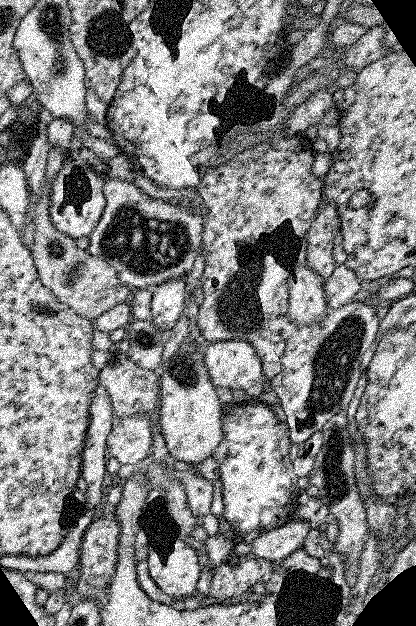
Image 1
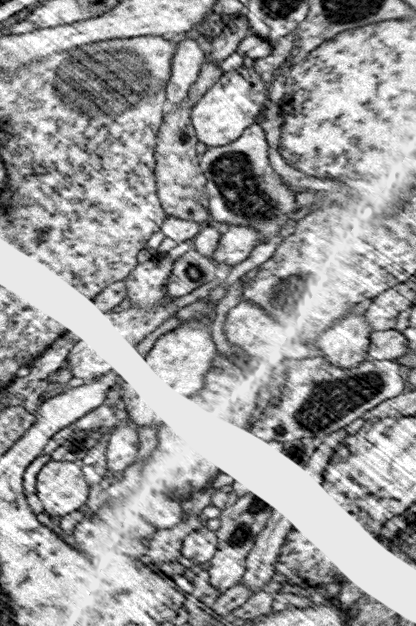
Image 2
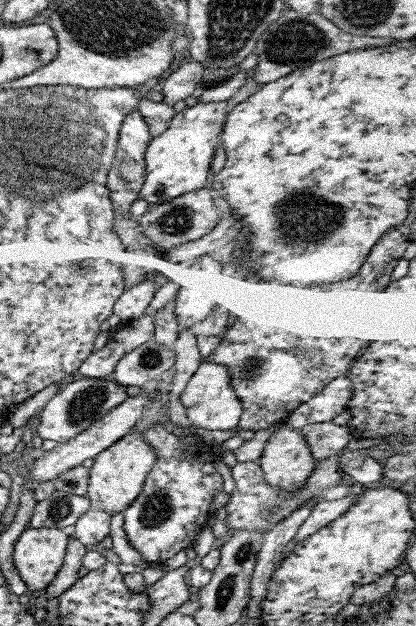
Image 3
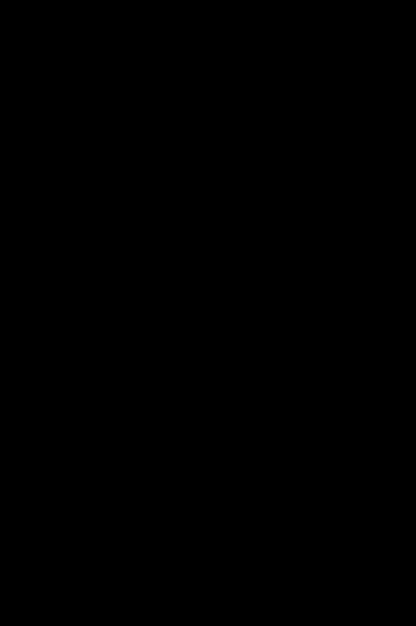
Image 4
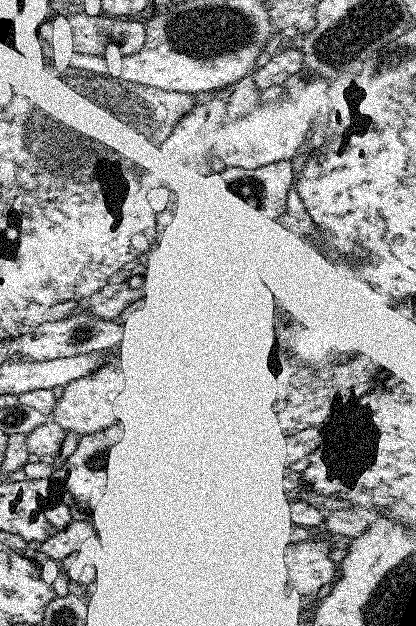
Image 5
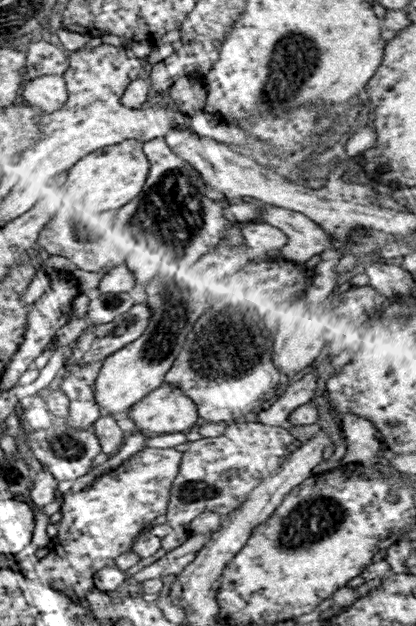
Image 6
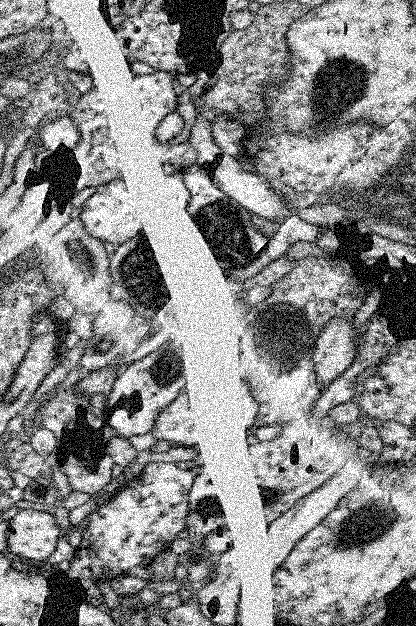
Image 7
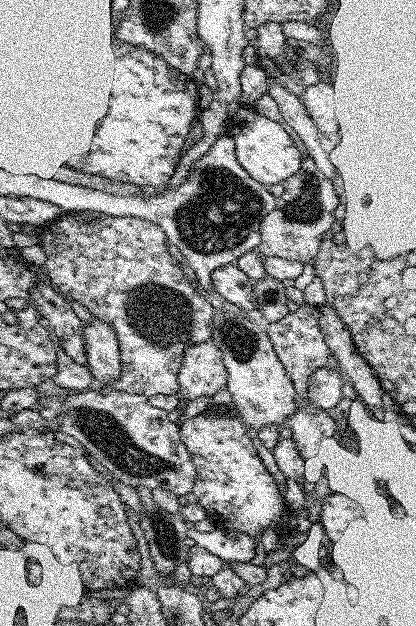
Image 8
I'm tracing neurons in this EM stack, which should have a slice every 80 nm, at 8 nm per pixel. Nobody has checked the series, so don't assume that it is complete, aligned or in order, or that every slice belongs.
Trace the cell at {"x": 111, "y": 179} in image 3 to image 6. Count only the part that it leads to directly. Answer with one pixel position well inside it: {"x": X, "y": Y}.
{"x": 48, "y": 93}

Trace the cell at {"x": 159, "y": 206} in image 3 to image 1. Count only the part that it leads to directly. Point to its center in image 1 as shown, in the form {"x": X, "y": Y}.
{"x": 147, "y": 242}

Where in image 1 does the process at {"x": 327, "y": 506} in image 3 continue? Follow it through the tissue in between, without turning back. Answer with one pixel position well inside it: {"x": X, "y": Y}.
{"x": 406, "y": 312}

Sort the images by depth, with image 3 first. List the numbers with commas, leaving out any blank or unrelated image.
3, 5, 2, 1, 8, 7, 6

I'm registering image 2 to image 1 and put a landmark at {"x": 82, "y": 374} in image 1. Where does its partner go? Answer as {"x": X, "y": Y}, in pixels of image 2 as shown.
{"x": 122, "y": 252}

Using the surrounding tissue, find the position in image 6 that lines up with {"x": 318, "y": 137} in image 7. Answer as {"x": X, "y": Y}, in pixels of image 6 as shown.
{"x": 278, "y": 103}

